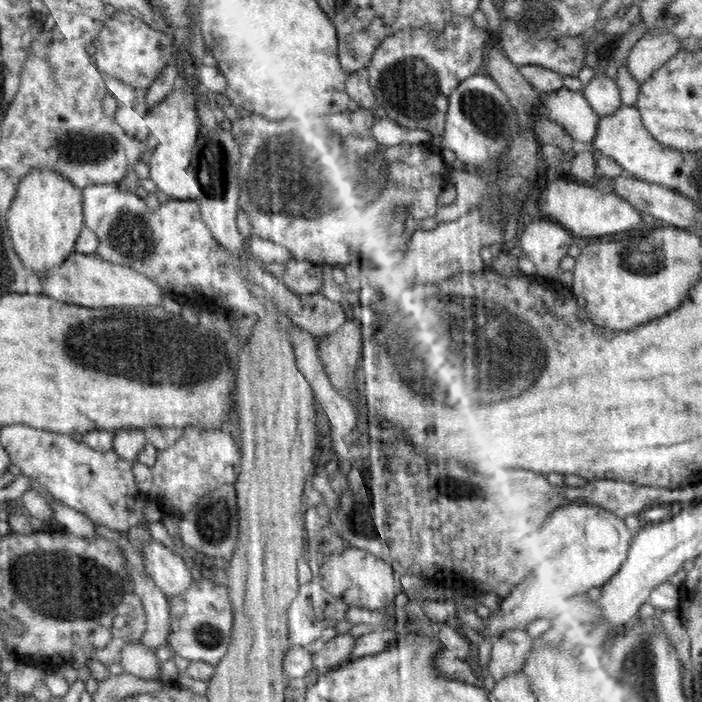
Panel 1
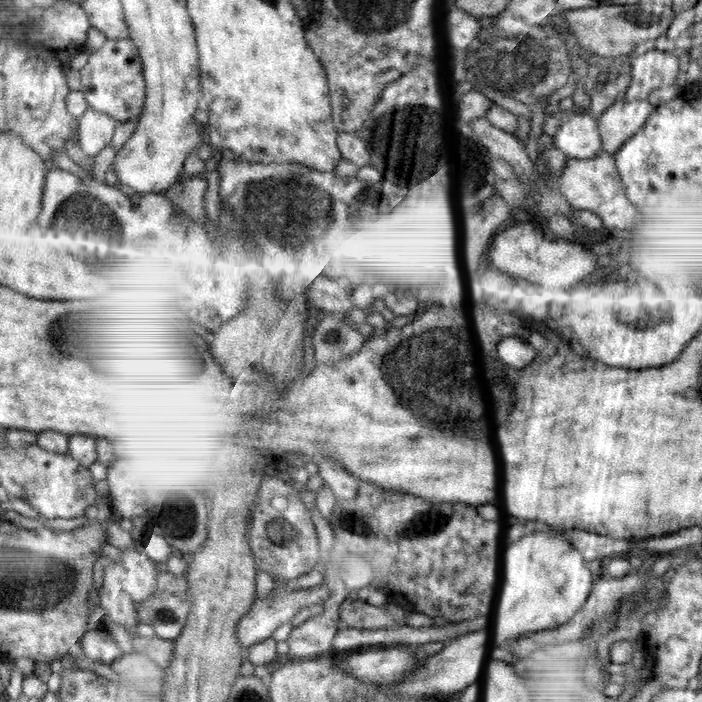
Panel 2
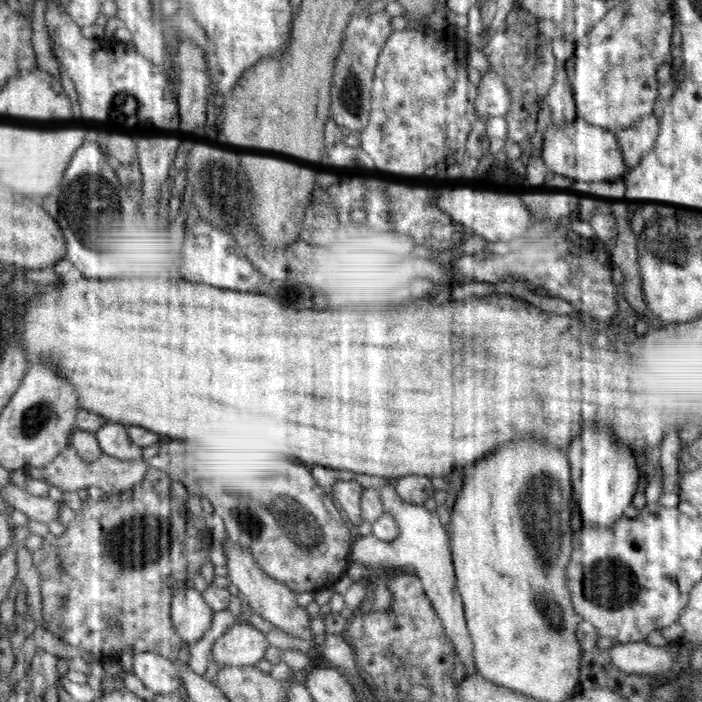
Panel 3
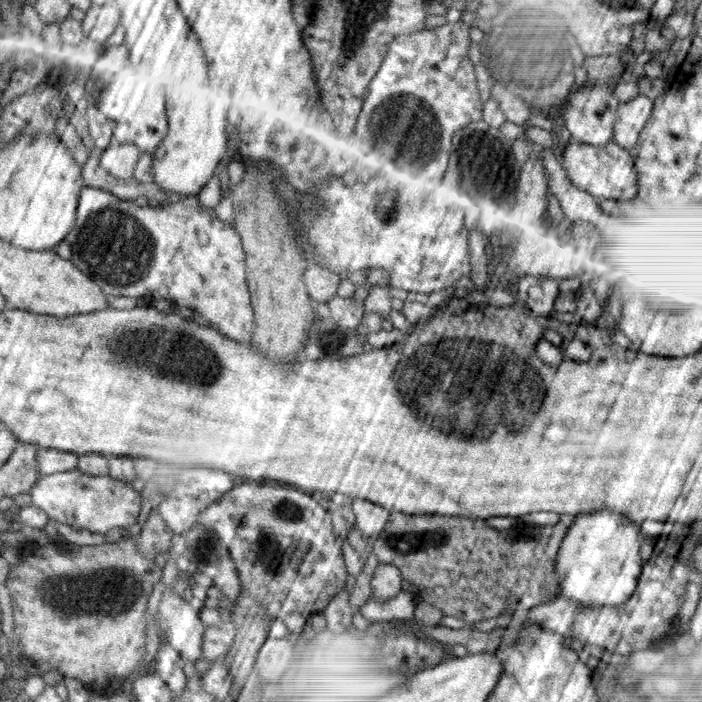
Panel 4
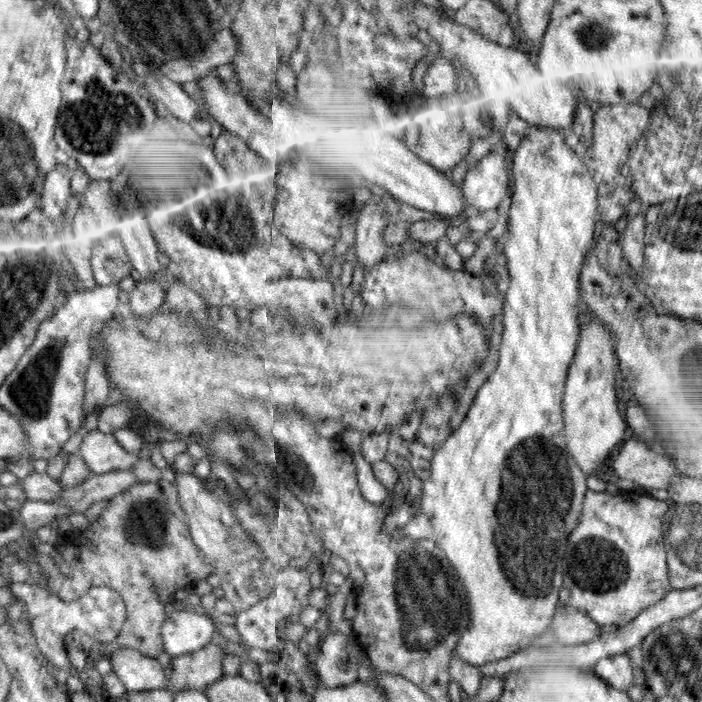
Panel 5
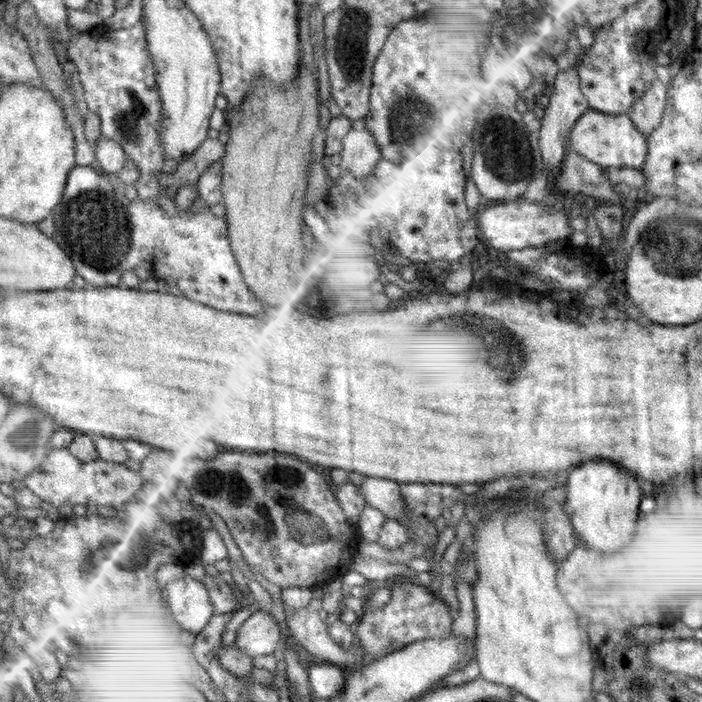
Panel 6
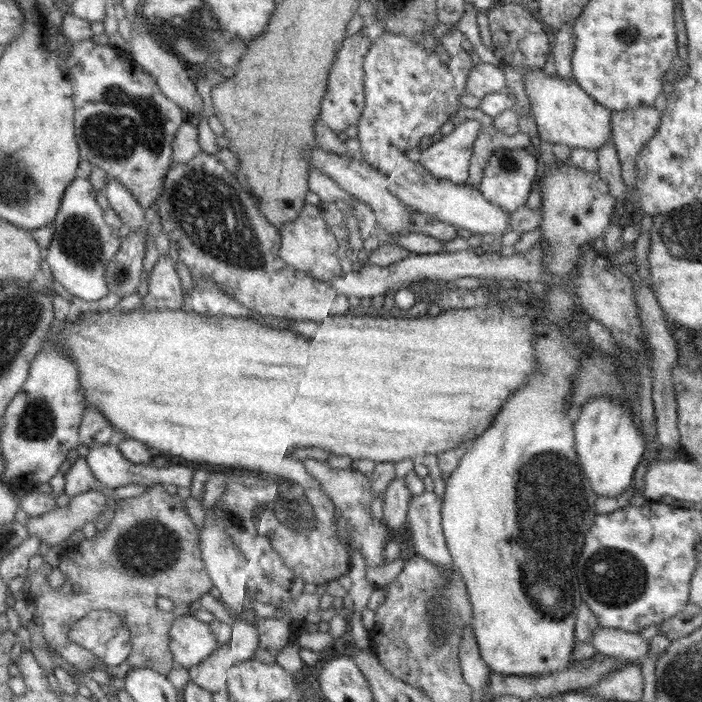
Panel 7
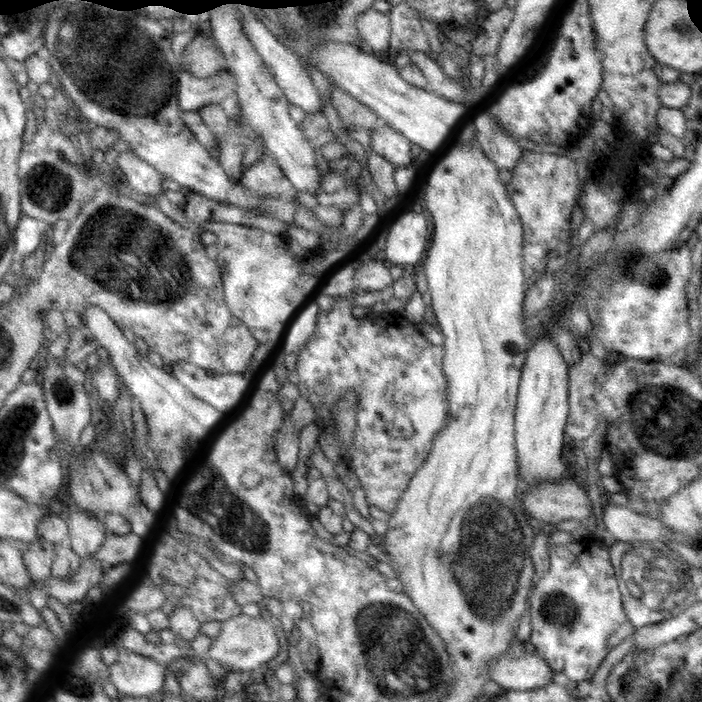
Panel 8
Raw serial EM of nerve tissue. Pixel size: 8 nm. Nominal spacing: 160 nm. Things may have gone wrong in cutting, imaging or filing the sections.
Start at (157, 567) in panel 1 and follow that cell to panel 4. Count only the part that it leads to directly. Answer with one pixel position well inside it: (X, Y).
(183, 630)

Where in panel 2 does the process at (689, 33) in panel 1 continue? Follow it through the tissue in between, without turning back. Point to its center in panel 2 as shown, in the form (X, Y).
(654, 69)

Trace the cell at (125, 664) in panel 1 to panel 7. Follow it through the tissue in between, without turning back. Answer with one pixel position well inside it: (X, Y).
(151, 691)

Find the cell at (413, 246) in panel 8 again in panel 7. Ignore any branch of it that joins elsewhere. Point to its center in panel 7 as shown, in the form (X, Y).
(507, 180)

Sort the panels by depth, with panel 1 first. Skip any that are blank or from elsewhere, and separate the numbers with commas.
1, 2, 4, 6, 3, 7, 5, 8

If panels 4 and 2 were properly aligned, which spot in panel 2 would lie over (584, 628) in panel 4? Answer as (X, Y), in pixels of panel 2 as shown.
(523, 630)

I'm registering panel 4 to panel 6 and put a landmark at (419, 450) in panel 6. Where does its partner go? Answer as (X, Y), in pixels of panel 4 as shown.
(419, 483)

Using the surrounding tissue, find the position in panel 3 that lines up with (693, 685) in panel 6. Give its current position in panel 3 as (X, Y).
(688, 688)

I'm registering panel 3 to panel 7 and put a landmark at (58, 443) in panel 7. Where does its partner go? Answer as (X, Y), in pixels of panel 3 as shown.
(64, 425)

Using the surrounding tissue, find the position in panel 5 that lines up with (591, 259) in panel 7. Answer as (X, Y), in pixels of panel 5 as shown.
(577, 249)

